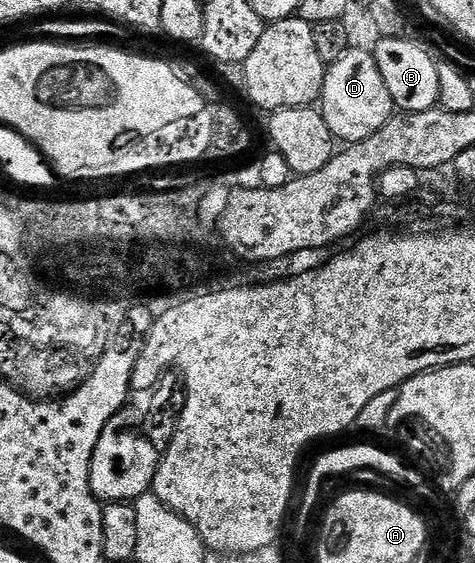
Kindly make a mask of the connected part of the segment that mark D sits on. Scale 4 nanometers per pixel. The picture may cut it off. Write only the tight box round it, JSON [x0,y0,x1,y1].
[321,47,396,143]

